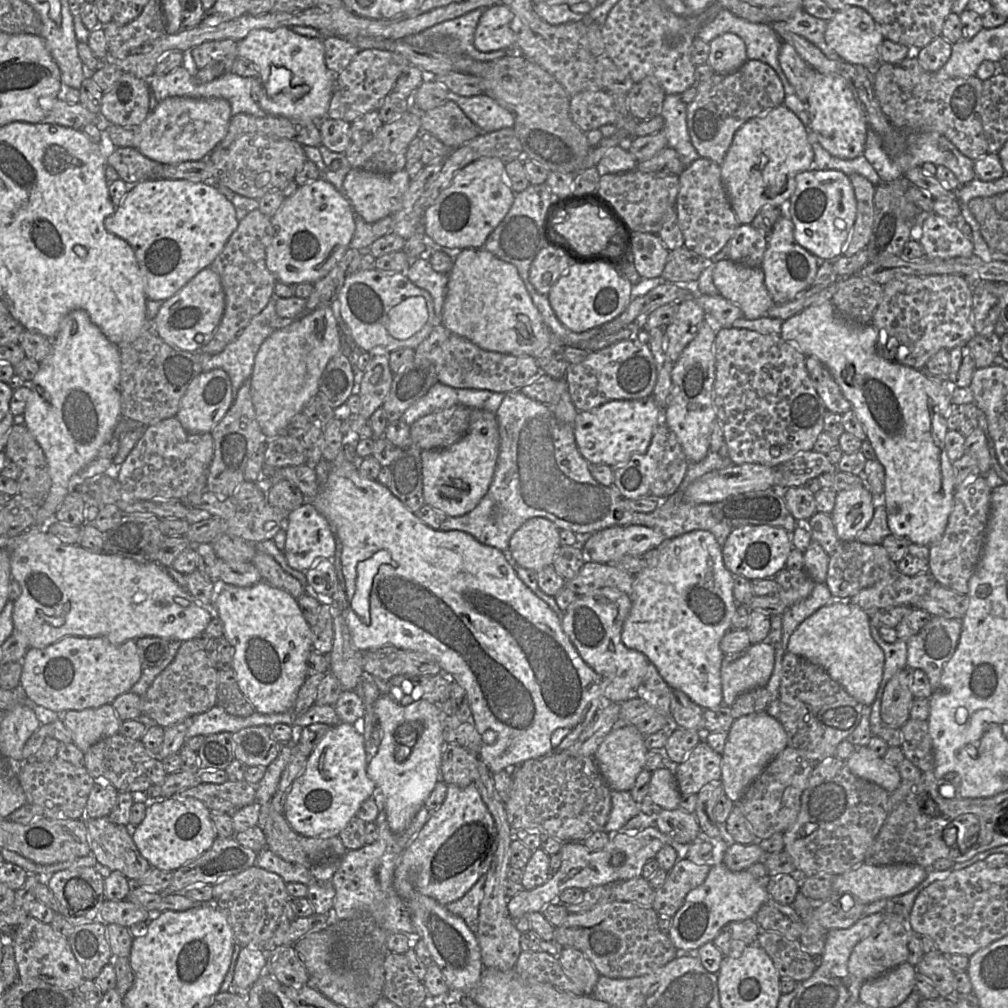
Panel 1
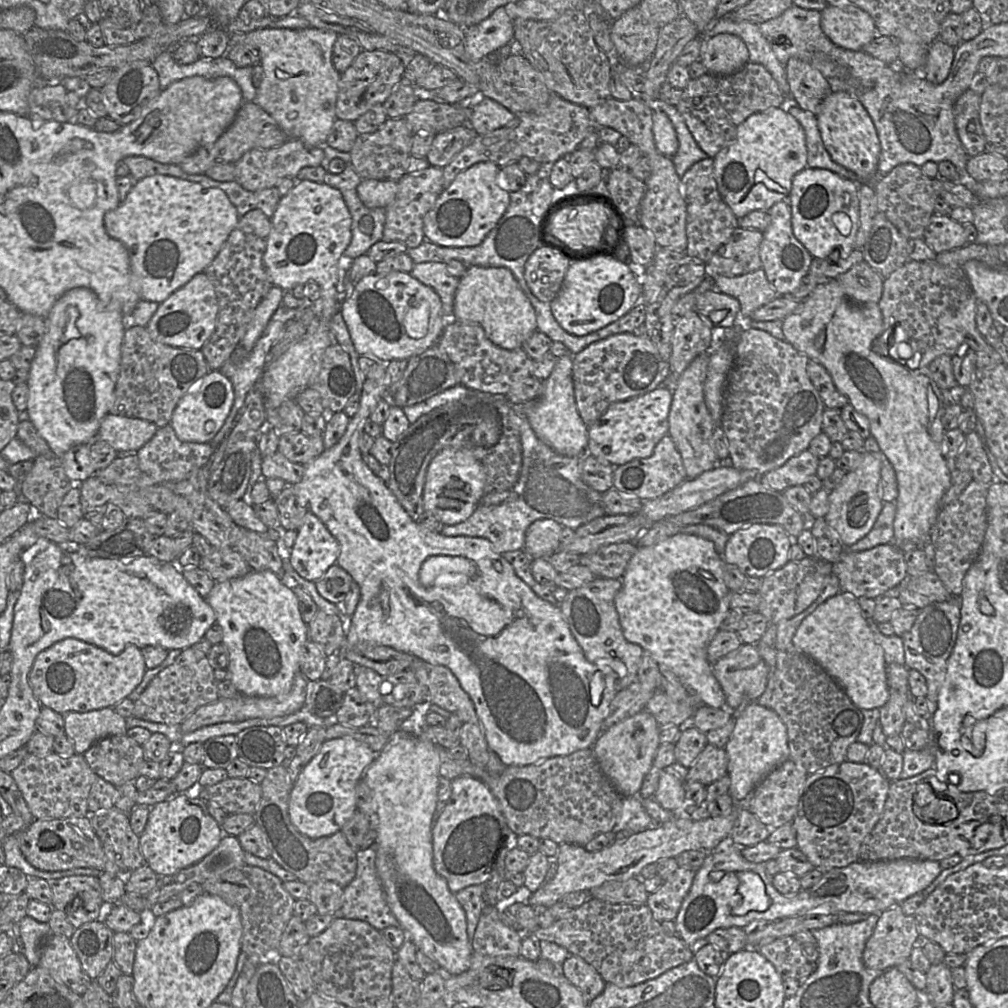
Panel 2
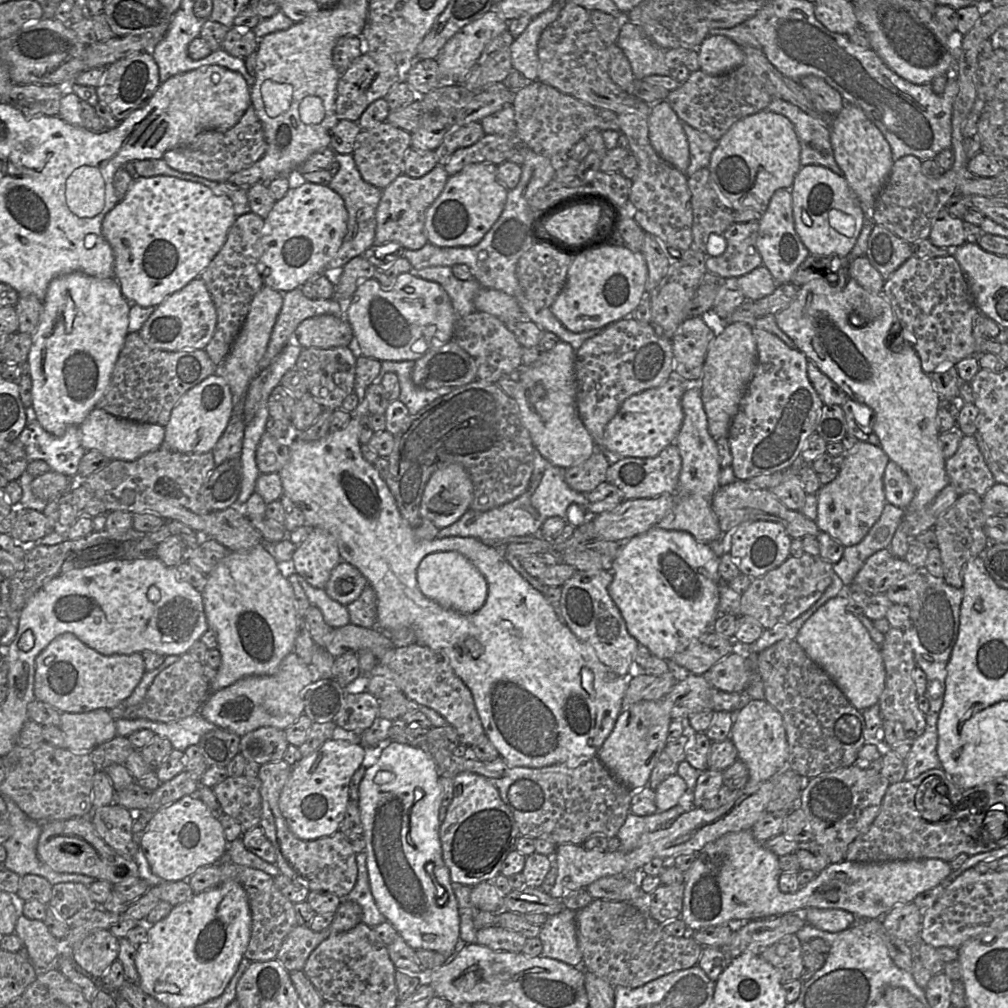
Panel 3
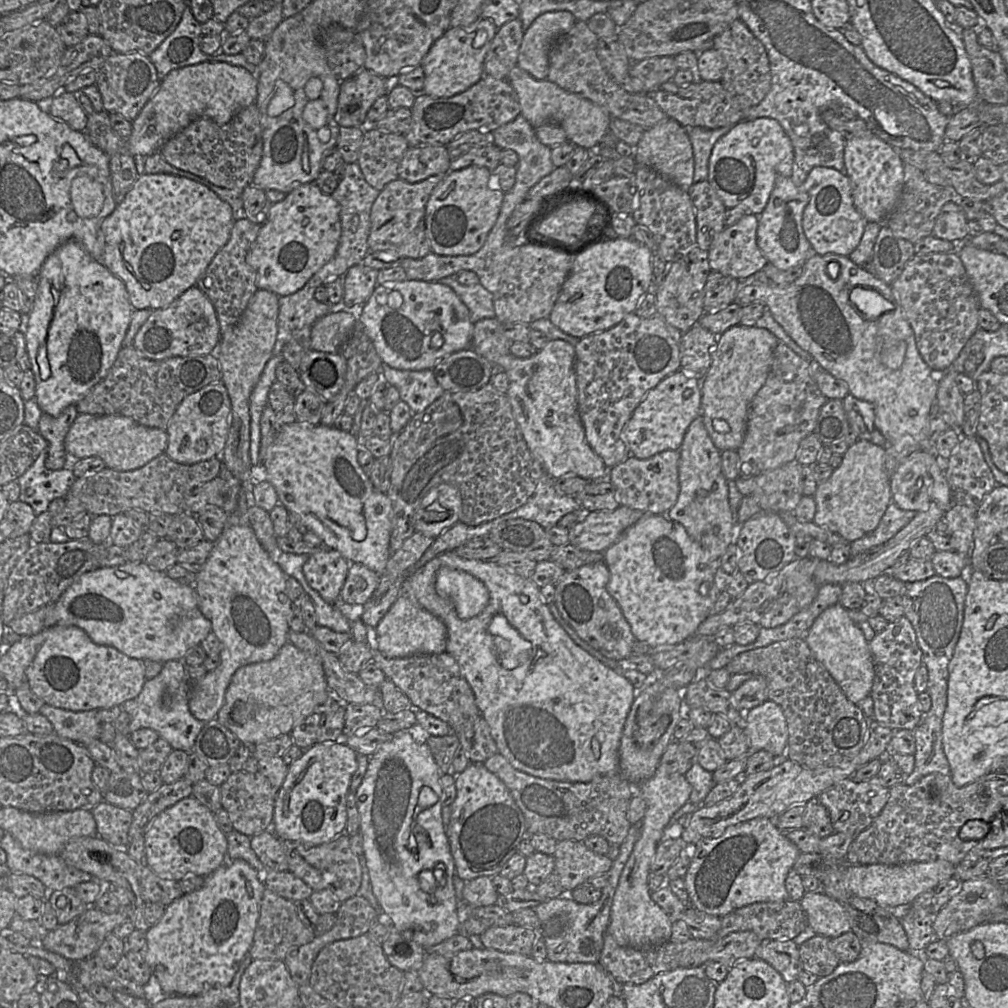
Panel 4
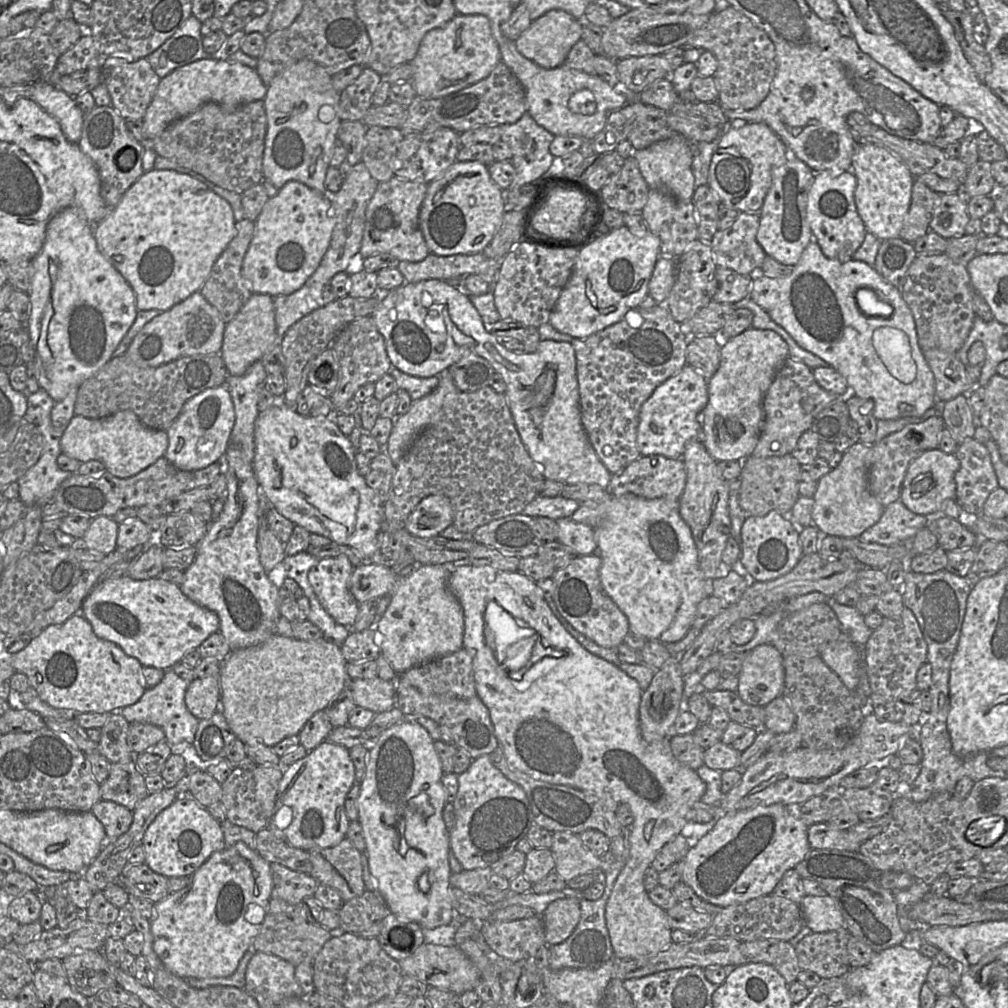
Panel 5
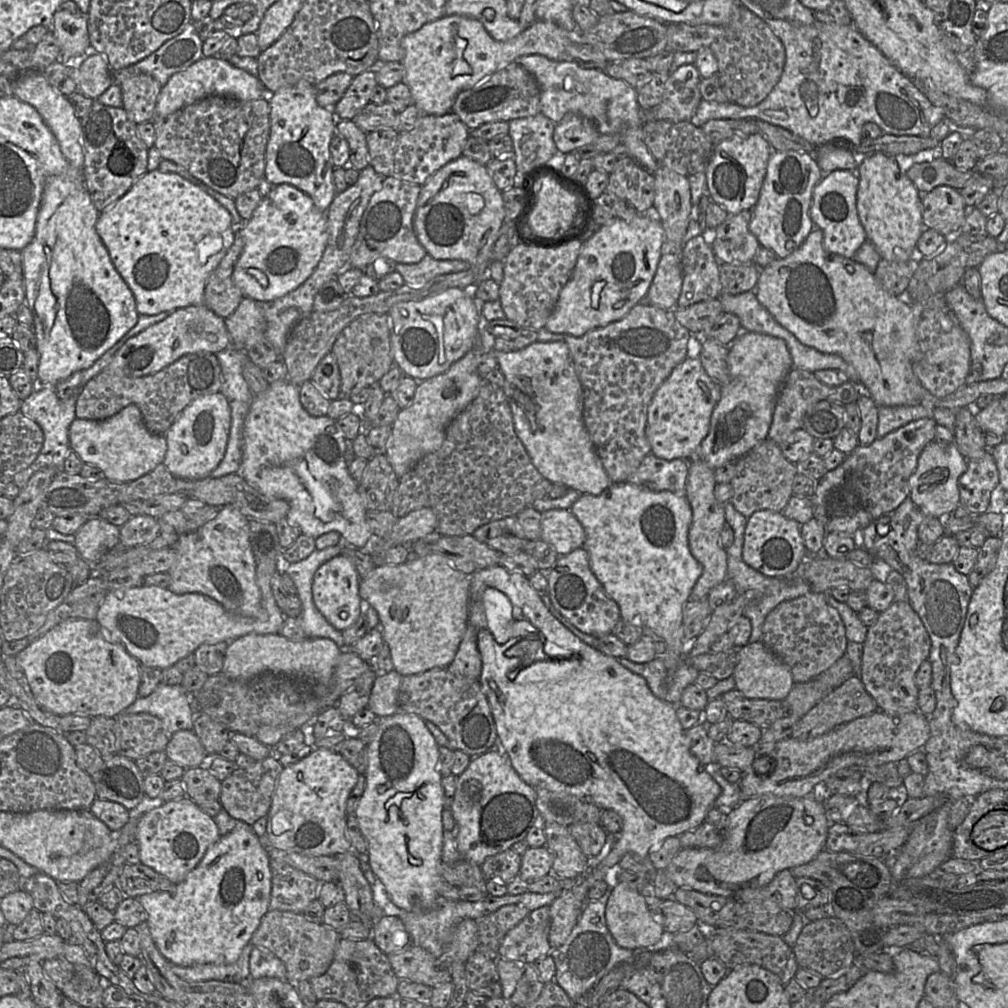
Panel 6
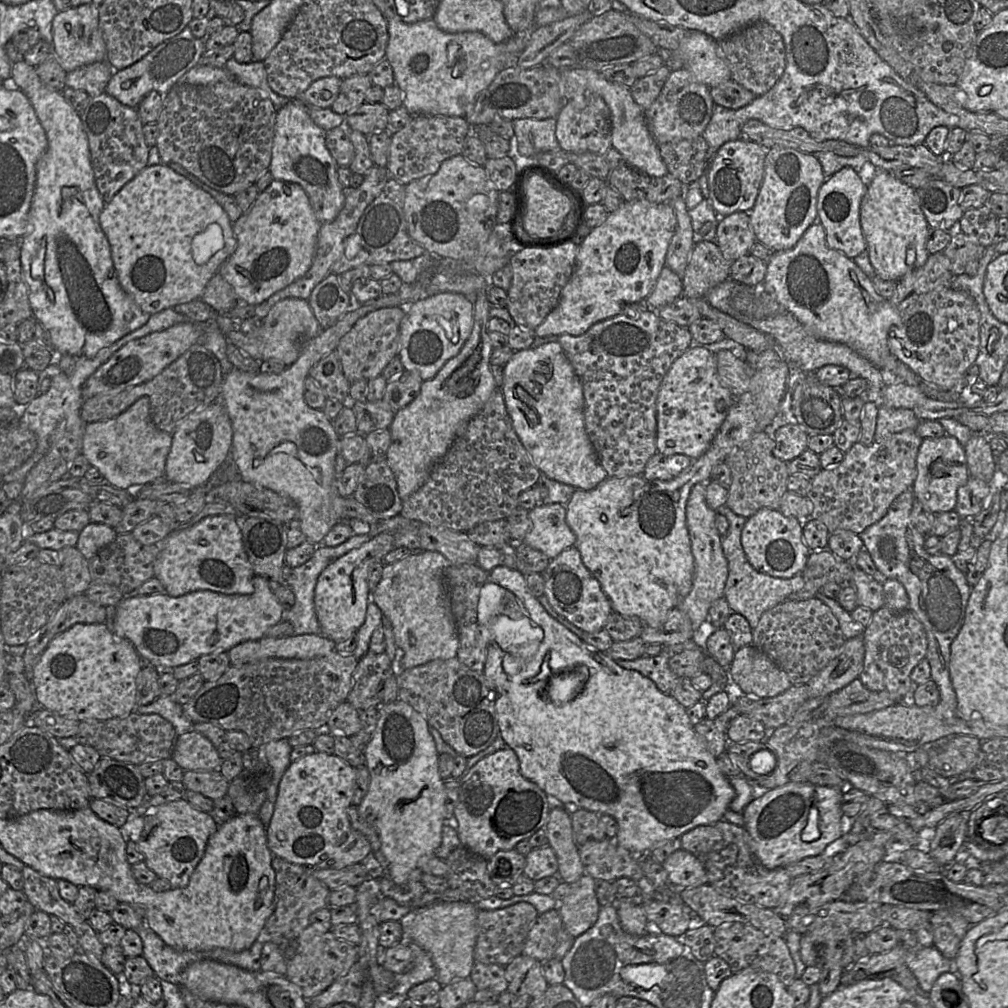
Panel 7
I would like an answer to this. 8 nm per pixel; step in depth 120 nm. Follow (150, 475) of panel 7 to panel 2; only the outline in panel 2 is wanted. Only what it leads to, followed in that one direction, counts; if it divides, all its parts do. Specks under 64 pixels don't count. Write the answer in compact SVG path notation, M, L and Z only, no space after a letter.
M109 413L103 418L96 439L106 441L120 454L130 454L150 441L157 430L150 421Z

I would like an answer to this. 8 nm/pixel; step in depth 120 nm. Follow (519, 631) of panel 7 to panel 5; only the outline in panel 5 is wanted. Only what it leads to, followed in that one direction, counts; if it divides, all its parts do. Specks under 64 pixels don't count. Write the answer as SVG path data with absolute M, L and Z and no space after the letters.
M534 631L534 634L526 635L509 645L509 650L509 657L504 659L502 667L515 680L520 680L525 672L539 659L559 654L551 647L545 647L542 637L536 631Z

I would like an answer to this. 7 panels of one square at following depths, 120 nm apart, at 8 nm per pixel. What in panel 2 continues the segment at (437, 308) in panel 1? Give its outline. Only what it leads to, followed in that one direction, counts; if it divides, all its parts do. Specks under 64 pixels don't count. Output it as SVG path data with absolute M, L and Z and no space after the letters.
M417 263L414 264L410 274L421 283L433 288L440 296L446 325L455 322L456 319L453 315L453 304L460 278L449 274L446 263Z

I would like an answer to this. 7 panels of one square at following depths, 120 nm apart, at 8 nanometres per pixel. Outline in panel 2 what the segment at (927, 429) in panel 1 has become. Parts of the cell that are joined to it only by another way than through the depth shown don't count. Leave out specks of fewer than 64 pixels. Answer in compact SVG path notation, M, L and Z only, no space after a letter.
M831 279L831 280L823 283L823 284L818 285L811 292L811 294L802 302L799 309L797 309L793 313L789 314L788 316L786 316L782 320L782 330L783 330L783 334L784 334L785 338L786 338L786 341L788 343L790 343L797 351L799 351L802 354L805 354L809 359L815 360L816 362L820 363L828 371L828 373L832 377L834 385L838 389L838 391L841 392L843 395L845 395L848 398L849 403L853 406L853 408L857 412L859 412L859 413L861 413L861 414L863 414L864 416L867 417L867 419L869 420L869 428L870 428L871 436L873 436L875 438L875 440L877 441L877 443L879 445L880 451L884 454L884 456L888 459L888 461L893 466L893 469L894 469L895 475L896 475L896 479L897 479L897 485L898 485L898 496L897 496L896 501L895 501L896 514L895 514L895 518L894 518L894 522L893 522L893 529L894 529L894 541L893 541L893 543L904 541L904 540L911 540L911 539L915 539L915 538L928 538L929 535L930 535L931 528L934 525L934 523L936 521L936 518L938 516L938 513L942 508L941 507L941 499L942 499L944 493L947 491L947 489L949 488L949 485L950 485L950 474L951 474L952 465L949 463L949 461L946 459L946 457L944 455L943 436L944 436L944 433L945 433L945 429L944 429L943 424L942 424L942 416L944 415L945 407L946 407L945 397L943 398L943 392L949 392L949 391L942 391L936 385L936 383L934 382L934 380L930 376L930 372L928 370L928 367L926 369L921 369L921 368L909 369L905 365L903 365L902 363L892 360L889 356L888 357L883 357L883 356L880 356L880 355L876 354L875 352L873 352L872 348L871 348L872 343L883 331L883 316L882 316L882 312L881 312L881 310L879 308L878 303L867 303L867 304L860 305L860 304L856 304L856 303L851 302L846 297L843 289L841 288L841 286L839 285L839 283L837 282L836 279Z

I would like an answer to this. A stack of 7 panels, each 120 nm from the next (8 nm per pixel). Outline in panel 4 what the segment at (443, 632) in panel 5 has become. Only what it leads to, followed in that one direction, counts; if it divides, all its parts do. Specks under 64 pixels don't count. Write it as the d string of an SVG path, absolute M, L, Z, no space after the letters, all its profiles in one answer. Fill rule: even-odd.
M350 563L340 600L355 608L362 607L373 596L380 575L361 563ZM400 594L373 633L373 642L388 658L405 658L417 654L440 654L446 651L445 624L421 607L414 598Z

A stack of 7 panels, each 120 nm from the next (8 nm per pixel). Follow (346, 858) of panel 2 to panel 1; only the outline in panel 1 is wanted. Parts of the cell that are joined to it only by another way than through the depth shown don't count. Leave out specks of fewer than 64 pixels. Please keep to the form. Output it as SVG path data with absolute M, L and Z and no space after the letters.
M271 801L261 805L257 826L261 828L265 835L266 848L285 861L301 864L307 869L329 858L342 859L348 850L338 835L328 838L318 838L305 837L298 834L289 825L284 813L276 812L273 809Z

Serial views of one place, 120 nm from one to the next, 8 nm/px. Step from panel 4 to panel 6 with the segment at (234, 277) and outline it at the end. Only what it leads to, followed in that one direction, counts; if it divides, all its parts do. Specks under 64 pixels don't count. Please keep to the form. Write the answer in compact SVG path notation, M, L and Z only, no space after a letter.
M236 228L233 245L211 273L205 286L205 305L223 319L228 318L244 298L244 294L232 279L235 264L242 250L243 239Z

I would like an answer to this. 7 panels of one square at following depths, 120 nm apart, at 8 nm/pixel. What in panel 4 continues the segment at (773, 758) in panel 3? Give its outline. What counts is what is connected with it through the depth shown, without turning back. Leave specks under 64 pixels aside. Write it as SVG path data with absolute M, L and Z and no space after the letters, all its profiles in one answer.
M766 700L744 712L743 729L749 740L749 751L765 750L776 758L785 757L788 744L787 722L782 708Z

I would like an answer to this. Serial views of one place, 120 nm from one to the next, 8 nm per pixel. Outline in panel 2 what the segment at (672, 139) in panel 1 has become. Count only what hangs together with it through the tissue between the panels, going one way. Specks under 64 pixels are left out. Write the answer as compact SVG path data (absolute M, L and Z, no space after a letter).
M659 96L659 102L656 103L656 107L654 109L660 109L666 113L675 128L679 147L677 153L671 159L678 176L682 178L682 176L693 164L700 160L706 159L709 156L695 141L686 125L684 118L679 113L676 106L660 101Z

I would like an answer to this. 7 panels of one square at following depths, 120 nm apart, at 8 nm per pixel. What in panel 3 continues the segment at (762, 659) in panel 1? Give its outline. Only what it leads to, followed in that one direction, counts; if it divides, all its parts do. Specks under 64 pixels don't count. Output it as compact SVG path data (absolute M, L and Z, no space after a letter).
M732 652L714 664L702 676L717 690L728 693L742 693L750 680L750 672L745 661L744 656Z

